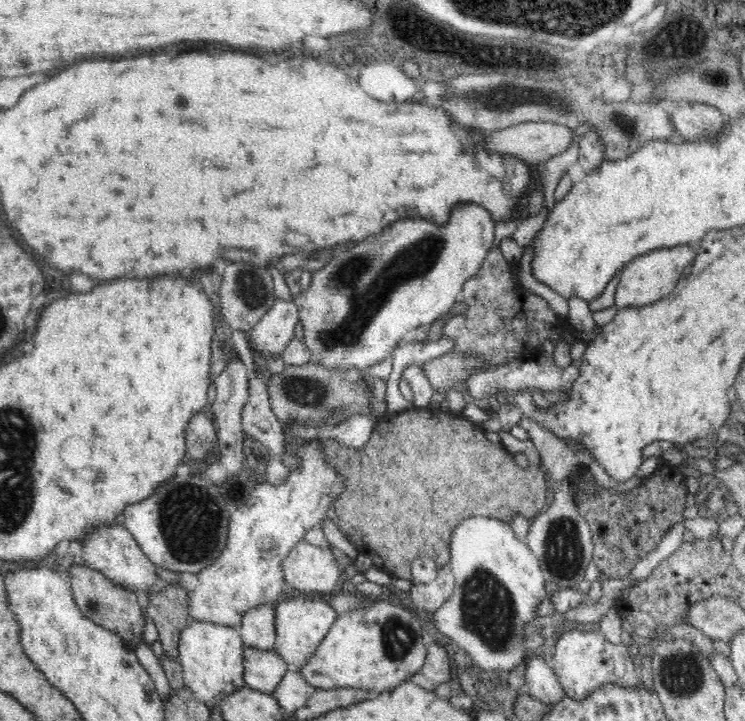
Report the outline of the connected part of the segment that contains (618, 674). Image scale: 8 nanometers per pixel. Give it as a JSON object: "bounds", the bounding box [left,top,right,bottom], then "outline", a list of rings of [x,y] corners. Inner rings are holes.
{"bounds":[549,630,640,699],"outline":[[[600,630],[564,631],[558,638],[554,653],[549,659],[554,673],[564,687],[565,694],[570,696],[570,699],[583,699],[608,683],[616,683],[622,687],[637,687],[640,684],[639,667],[634,665],[632,657],[628,655],[628,647],[622,643],[610,642]]]}

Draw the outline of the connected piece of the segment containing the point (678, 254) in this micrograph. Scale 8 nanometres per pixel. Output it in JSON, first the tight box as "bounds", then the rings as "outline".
{"bounds":[614,245,696,309],"outline":[[[680,245],[672,248],[659,248],[632,259],[619,272],[620,282],[616,286],[614,304],[618,309],[643,307],[660,300],[662,296],[668,296],[668,292],[672,292],[674,284],[677,285],[684,276],[684,268],[688,264],[692,264],[695,258],[696,251],[688,245]]]}

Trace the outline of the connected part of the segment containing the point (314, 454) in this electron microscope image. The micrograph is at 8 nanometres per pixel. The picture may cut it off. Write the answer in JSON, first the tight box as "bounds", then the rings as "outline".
{"bounds":[188,435,345,628],"outline":[[[318,435],[317,442],[302,446],[302,442],[291,440],[287,448],[298,458],[298,468],[289,470],[285,480],[278,482],[276,486],[266,481],[261,481],[254,492],[236,510],[232,510],[227,543],[220,556],[213,560],[210,566],[198,573],[198,584],[193,590],[188,591],[188,618],[190,621],[206,621],[220,624],[224,627],[239,628],[242,615],[251,608],[258,605],[268,605],[283,597],[282,585],[285,582],[281,563],[288,552],[304,539],[304,534],[317,526],[322,518],[326,517],[326,510],[334,504],[336,498],[345,492],[344,477],[336,473],[332,465],[328,465],[324,451],[322,451],[321,440],[323,436]]]}

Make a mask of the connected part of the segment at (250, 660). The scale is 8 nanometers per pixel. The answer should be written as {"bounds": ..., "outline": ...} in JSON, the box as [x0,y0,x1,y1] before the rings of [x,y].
{"bounds":[242,645,287,695],"outline":[[[244,645],[242,656],[246,686],[269,695],[274,693],[287,672],[286,661],[275,649],[260,650],[254,646]]]}

